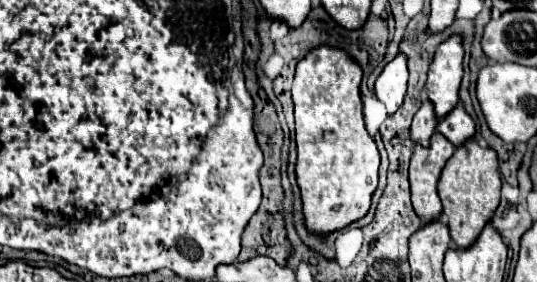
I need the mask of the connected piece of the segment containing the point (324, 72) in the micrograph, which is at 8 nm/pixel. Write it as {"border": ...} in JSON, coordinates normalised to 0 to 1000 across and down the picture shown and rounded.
{"border":[[[592,160],[592,174],[577,174],[577,188],[551,230],[551,266],[544,294],[555,514],[551,628],[562,677],[570,798],[585,826],[607,833],[678,770],[689,741],[689,706],[704,656],[708,543],[678,436],[670,294],[674,238],[667,238],[652,188],[637,188],[637,174],[615,174],[615,160]]]}

